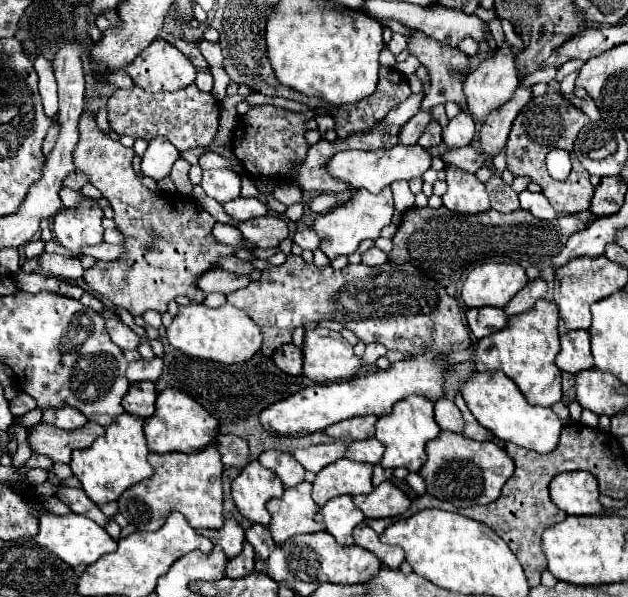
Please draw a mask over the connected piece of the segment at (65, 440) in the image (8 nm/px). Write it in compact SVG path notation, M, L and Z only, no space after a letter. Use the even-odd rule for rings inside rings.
M40 421L34 427L30 427L28 445L30 445L32 453L44 455L44 457L52 459L54 463L58 463L58 461L70 463L74 449L84 449L84 447L92 445L92 441L102 433L104 433L104 429L92 421L88 421L86 425L82 425L74 431L56 429L54 425Z

